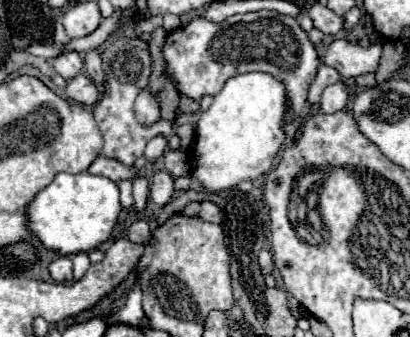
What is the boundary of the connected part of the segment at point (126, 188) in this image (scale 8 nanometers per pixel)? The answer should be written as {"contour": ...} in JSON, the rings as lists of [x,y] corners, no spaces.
{"contour":[[[130,179],[120,181],[118,187],[120,187],[120,203],[122,203],[124,211],[128,211],[128,207],[134,205],[134,197],[132,197],[132,181],[130,181]]]}

